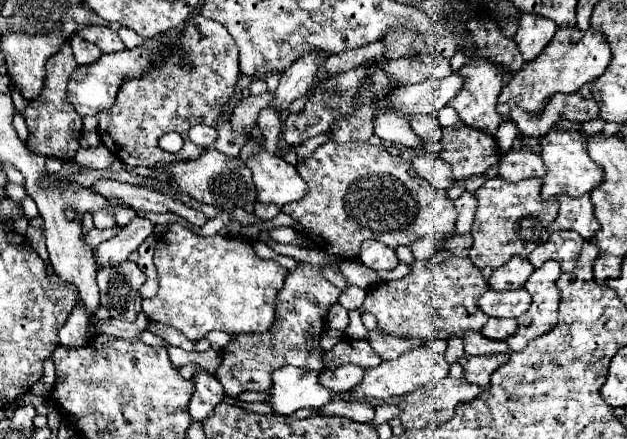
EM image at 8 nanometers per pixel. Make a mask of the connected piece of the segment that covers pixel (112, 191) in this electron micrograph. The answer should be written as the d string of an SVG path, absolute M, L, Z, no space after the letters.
M100 179L94 185L94 189L98 193L102 193L104 197L108 195L108 199L112 199L112 197L122 199L134 209L144 209L144 211L154 211L154 213L174 213L174 215L178 215L178 217L182 217L188 223L198 225L198 227L202 227L208 221L208 217L202 211L188 207L182 201L172 199L170 195L164 195L160 191L152 191L146 187L118 183L118 181L110 181L110 179Z

